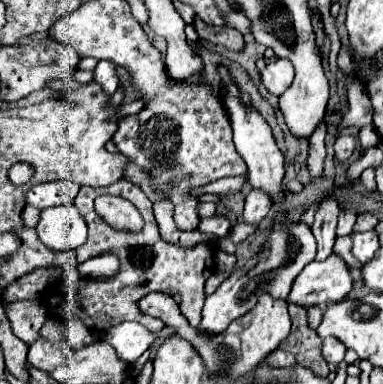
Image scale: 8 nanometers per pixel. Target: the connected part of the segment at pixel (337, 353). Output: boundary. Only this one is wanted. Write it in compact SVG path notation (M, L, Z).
M322 338L322 356L328 364L336 366L344 358L344 344L336 342L336 338Z

